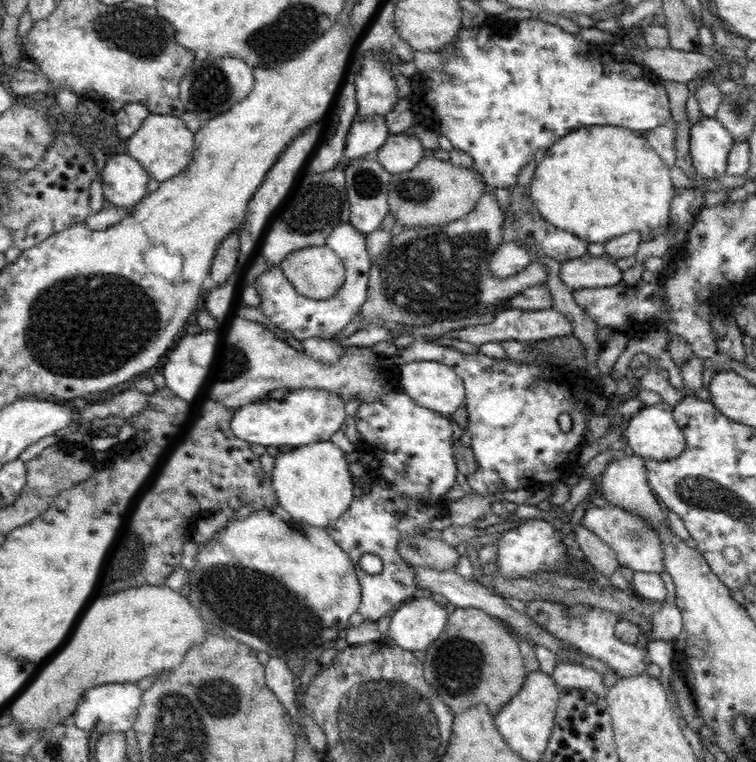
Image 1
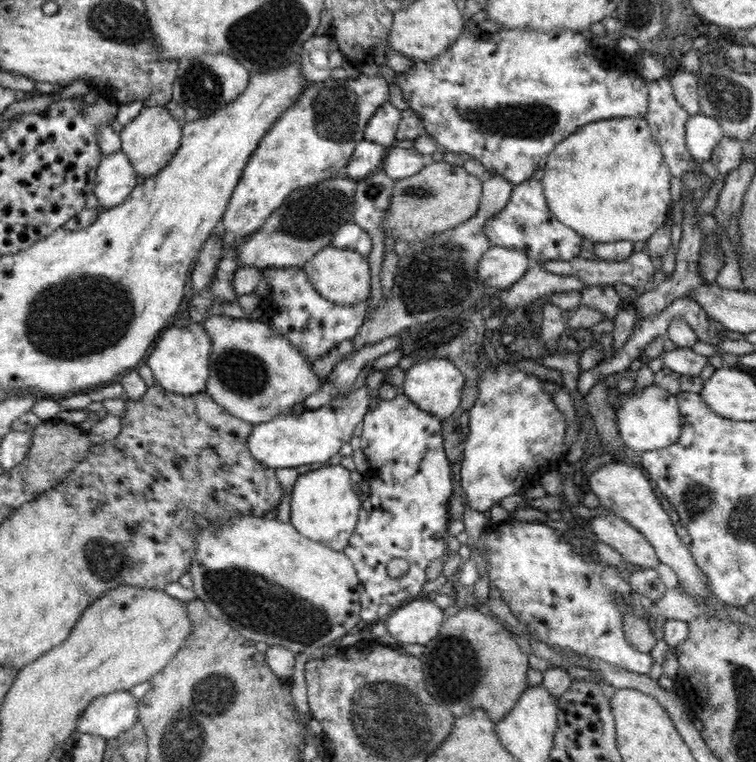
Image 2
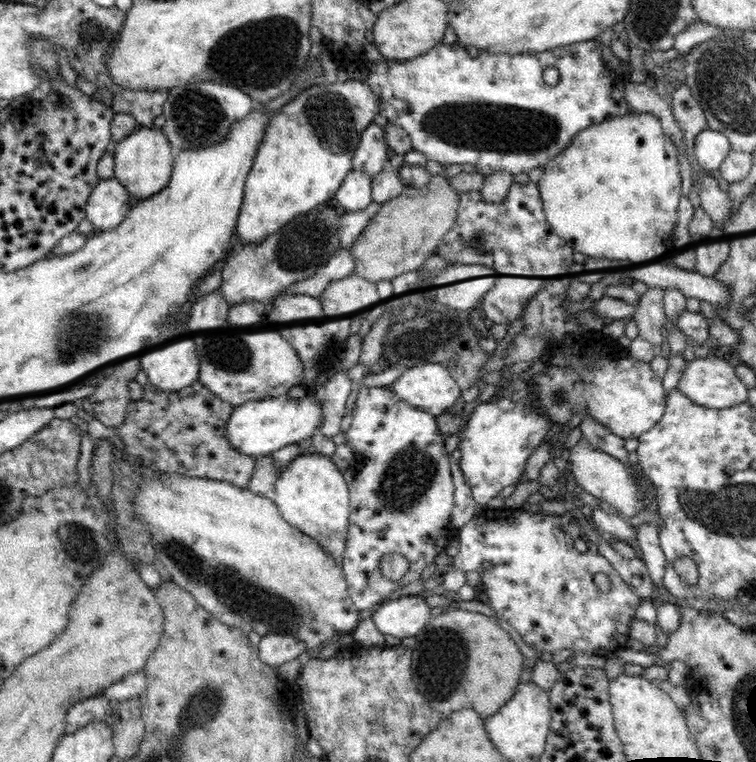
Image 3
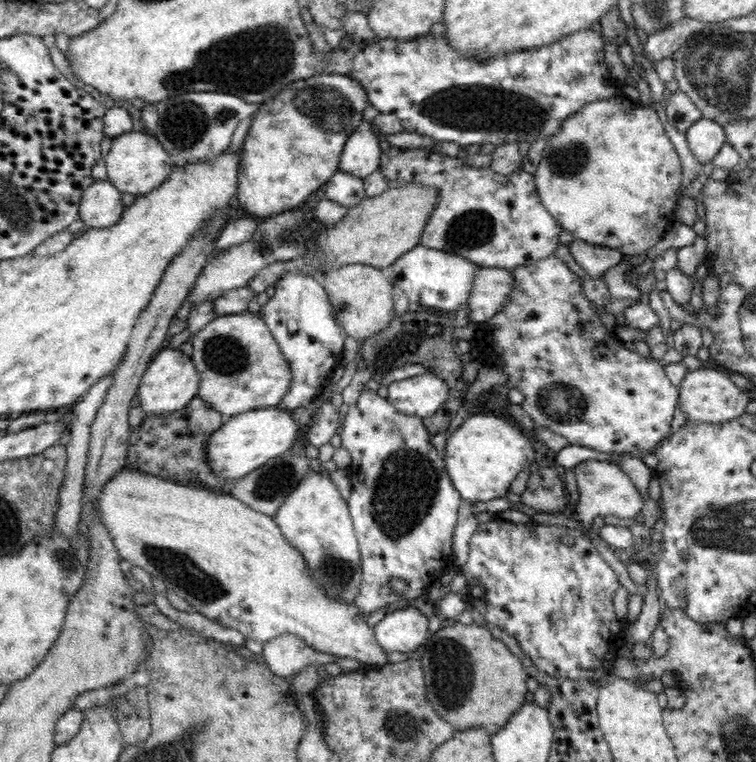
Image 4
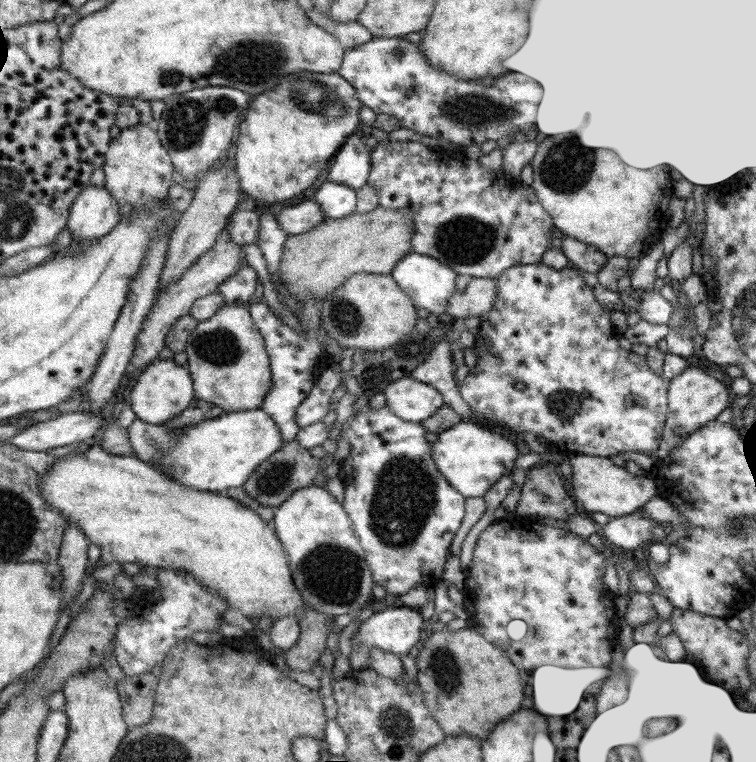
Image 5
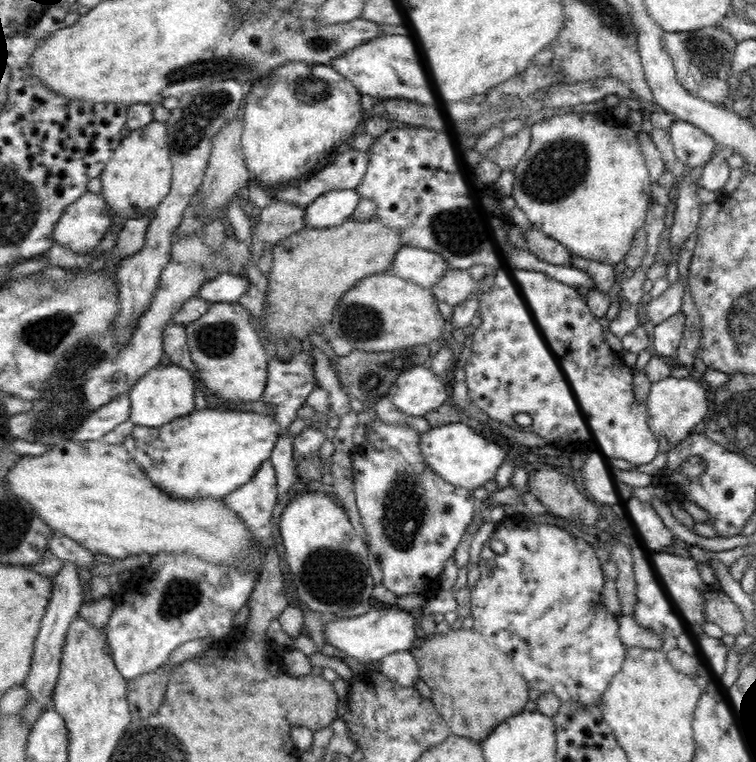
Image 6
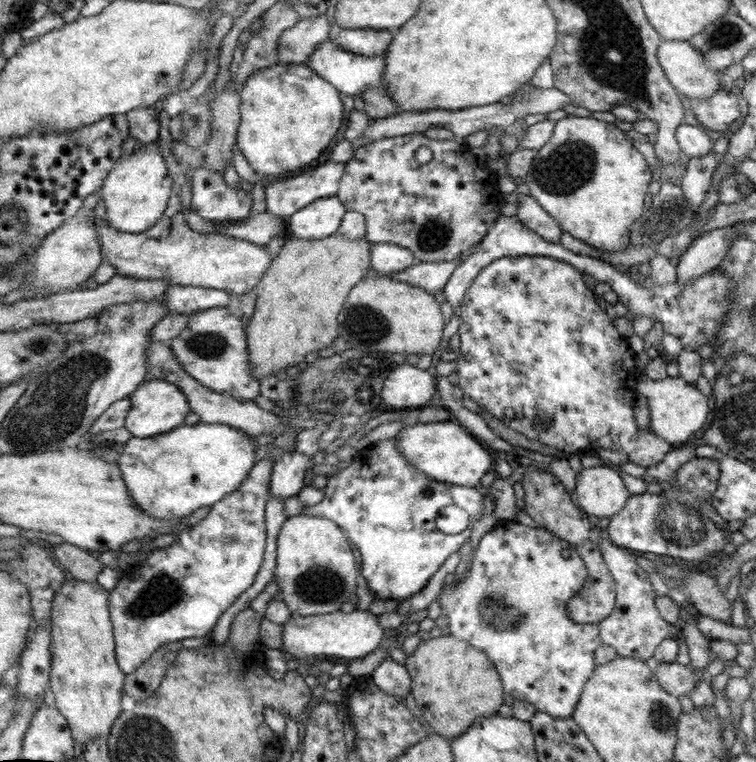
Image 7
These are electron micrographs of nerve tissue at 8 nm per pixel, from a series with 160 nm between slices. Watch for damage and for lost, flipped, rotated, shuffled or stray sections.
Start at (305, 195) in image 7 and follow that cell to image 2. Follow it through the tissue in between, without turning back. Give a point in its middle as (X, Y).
(380, 129)

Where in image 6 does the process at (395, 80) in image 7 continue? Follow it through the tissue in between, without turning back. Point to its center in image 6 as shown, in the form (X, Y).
(474, 23)

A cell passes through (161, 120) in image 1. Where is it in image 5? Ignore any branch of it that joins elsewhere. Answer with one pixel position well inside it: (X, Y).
(139, 171)

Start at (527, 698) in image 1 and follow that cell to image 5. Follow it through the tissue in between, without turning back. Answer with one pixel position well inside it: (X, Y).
(517, 750)

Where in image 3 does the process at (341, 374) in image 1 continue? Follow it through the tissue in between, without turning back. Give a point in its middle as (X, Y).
(243, 358)

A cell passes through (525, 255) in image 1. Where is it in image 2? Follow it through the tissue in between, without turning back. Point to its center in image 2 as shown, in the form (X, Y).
(499, 267)

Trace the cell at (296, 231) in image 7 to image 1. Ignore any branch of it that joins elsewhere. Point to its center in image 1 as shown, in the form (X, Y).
(368, 133)

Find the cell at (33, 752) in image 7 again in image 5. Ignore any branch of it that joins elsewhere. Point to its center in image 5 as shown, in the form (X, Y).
(54, 736)

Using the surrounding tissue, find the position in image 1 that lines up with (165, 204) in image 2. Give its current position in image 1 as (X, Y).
(174, 215)

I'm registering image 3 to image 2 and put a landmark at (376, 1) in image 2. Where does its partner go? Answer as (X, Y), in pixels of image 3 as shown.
(369, 8)

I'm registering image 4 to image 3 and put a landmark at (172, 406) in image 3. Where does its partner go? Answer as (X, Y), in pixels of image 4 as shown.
(171, 420)

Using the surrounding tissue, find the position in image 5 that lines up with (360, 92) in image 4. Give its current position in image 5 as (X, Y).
(363, 92)

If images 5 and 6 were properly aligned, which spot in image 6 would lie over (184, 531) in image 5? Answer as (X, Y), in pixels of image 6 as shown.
(188, 529)

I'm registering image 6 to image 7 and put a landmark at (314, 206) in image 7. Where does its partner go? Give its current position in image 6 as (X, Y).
(318, 203)

